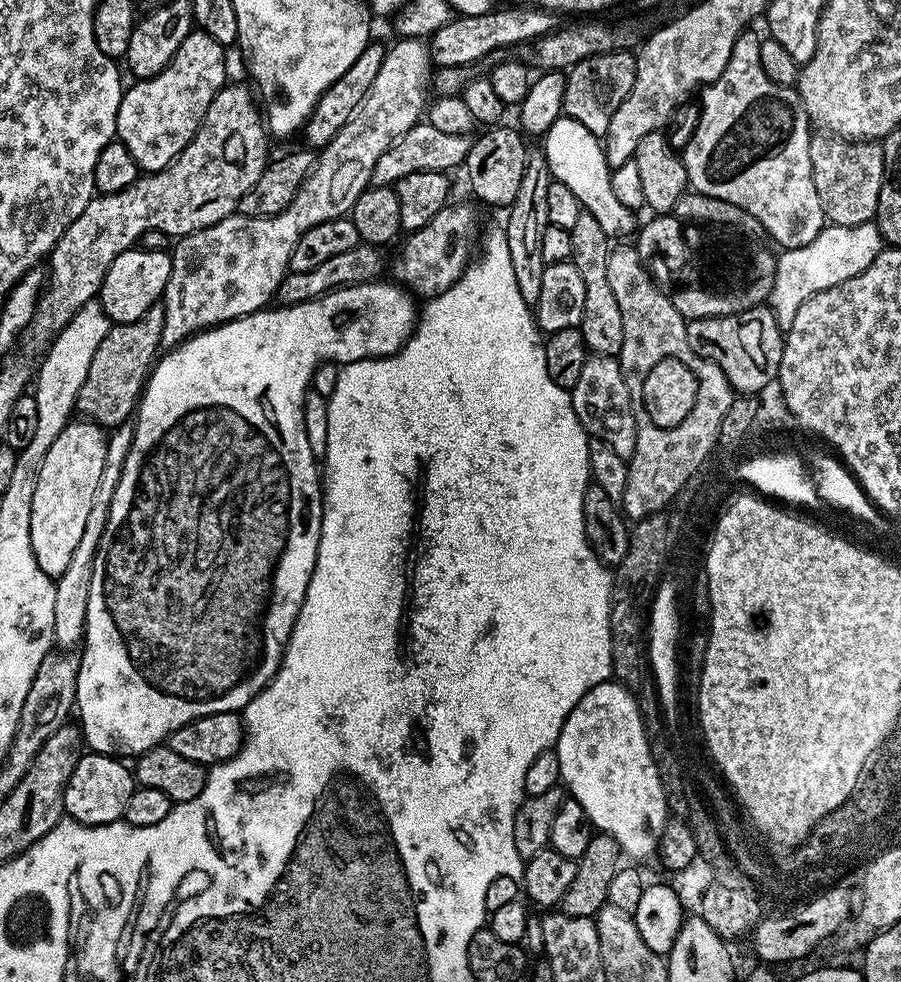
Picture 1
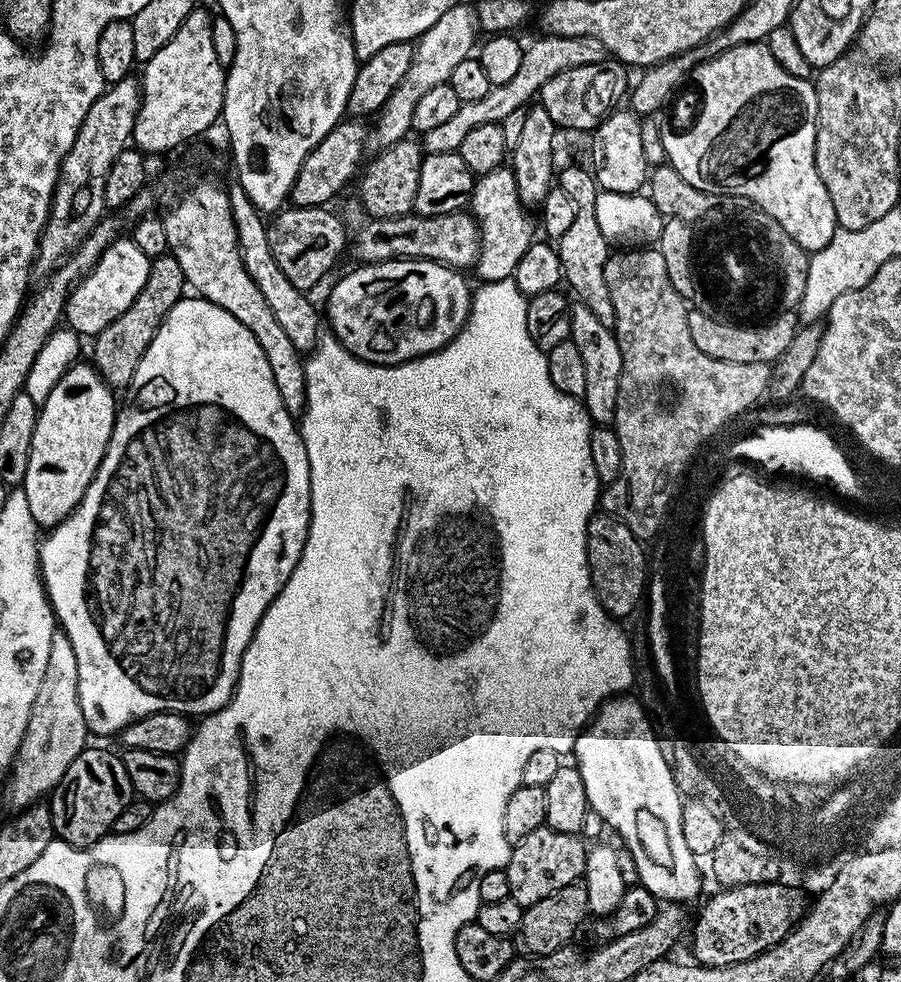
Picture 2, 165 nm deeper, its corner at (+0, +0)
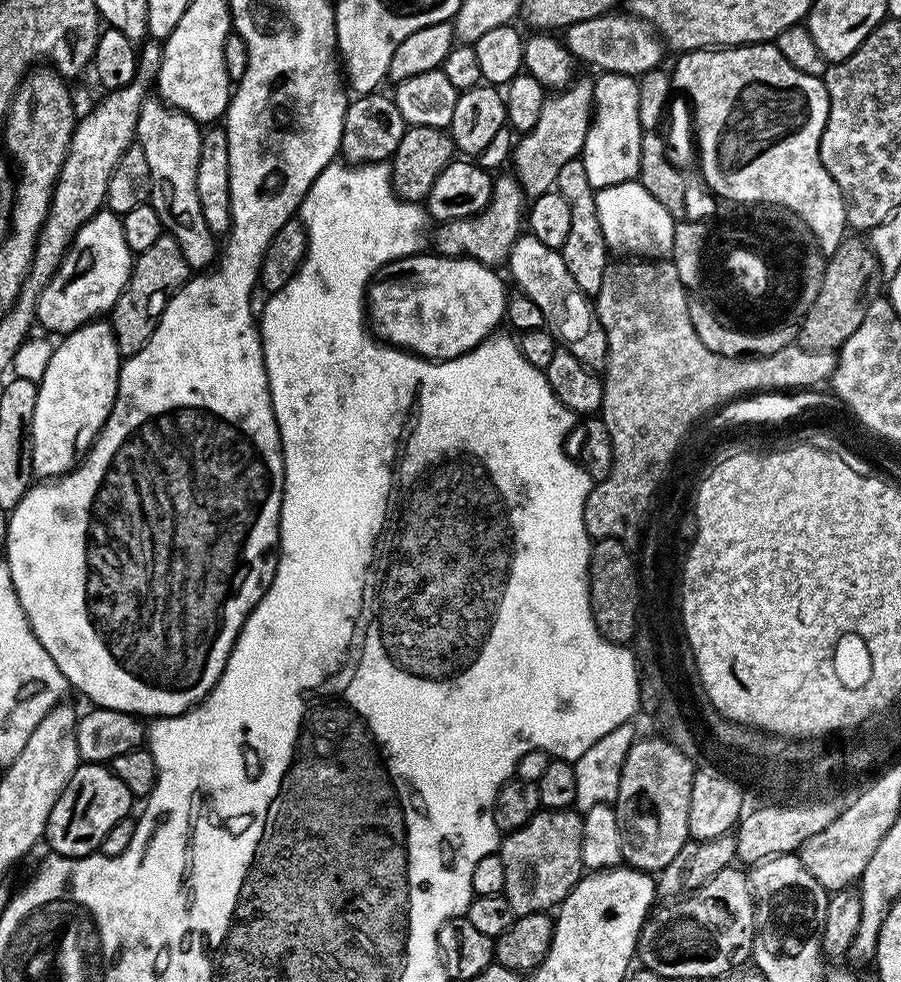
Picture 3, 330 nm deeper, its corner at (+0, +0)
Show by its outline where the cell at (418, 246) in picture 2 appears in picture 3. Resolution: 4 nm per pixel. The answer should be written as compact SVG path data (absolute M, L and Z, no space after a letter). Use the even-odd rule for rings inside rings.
M497 175L494 180L494 195L485 208L476 216L461 220L445 220L436 232L435 251L442 256L477 260L479 264L500 266L508 259L511 248L522 235L522 225L526 220L526 197L524 187L515 175Z

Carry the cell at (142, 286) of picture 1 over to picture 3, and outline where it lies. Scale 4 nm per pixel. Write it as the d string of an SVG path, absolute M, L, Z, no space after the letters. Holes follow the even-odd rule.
M107 210L96 212L78 229L56 273L42 290L37 300L35 323L41 324L45 333L67 334L111 313L130 278L133 259L130 246L126 246L126 234L122 234L120 217Z

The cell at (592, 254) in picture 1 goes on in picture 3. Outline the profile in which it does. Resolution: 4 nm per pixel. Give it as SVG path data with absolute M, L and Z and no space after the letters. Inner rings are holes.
M577 158L562 166L556 179L556 188L564 195L566 202L570 202L570 234L562 249L566 270L570 270L574 282L578 282L578 286L588 297L595 298L598 290L602 290L602 274L606 274L610 263L610 249L600 229L596 192L586 178L583 159Z

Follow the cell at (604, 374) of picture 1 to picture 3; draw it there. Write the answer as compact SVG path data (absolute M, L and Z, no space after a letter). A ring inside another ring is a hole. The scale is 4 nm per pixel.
M526 232L516 240L511 248L511 253L506 261L507 268L509 274L512 275L513 282L516 283L515 287L519 291L525 292L530 298L530 302L534 302L534 306L538 306L538 310L542 310L542 318L547 331L556 337L557 345L563 351L574 354L574 358L578 358L578 362L582 362L586 367L593 370L603 369L604 360L608 357L604 327L596 317L595 303L580 289L578 282L574 282L570 270L566 270L563 253L559 249L543 245L538 238L534 238L531 233Z

